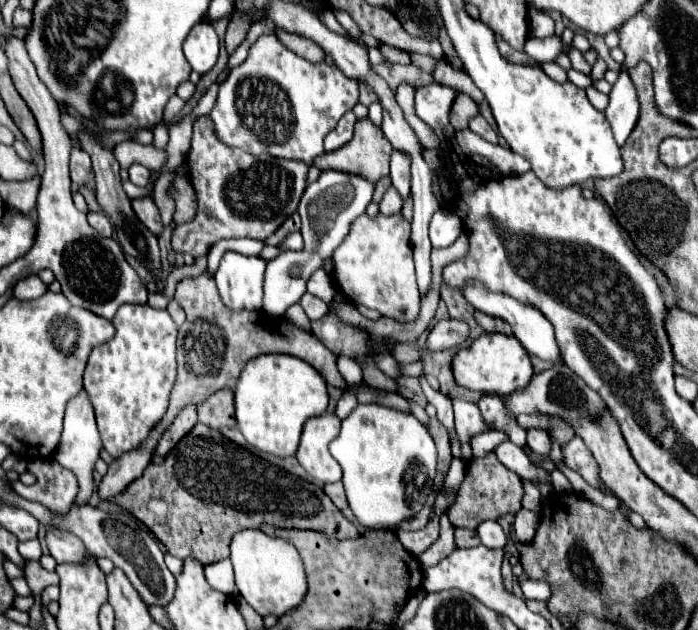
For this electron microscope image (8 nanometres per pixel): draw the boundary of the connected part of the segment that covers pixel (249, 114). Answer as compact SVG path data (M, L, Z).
M263 34L251 46L249 58L245 64L231 70L229 78L219 86L217 100L209 118L217 130L217 138L221 138L231 148L241 148L249 154L271 154L275 158L301 160L305 164L313 164L313 158L321 156L323 138L337 126L339 118L353 110L359 102L359 82L355 78L347 78L339 68L329 66L325 62L313 64L303 60L295 52L289 52L273 34Z

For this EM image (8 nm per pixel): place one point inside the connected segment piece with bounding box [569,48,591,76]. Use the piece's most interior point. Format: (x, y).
(578, 62)

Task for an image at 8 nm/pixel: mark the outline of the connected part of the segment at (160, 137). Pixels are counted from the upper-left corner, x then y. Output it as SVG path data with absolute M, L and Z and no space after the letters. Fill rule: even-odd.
M163 124L155 126L155 130L153 130L153 146L159 148L159 150L163 150L165 144L167 144L167 140L169 140L169 130Z

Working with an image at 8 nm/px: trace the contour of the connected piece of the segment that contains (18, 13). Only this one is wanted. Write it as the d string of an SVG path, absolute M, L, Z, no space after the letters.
M17 8L15 10L15 16L13 16L13 26L23 26L23 28L29 28L29 24L33 22L33 16L29 10L23 10L23 8Z

